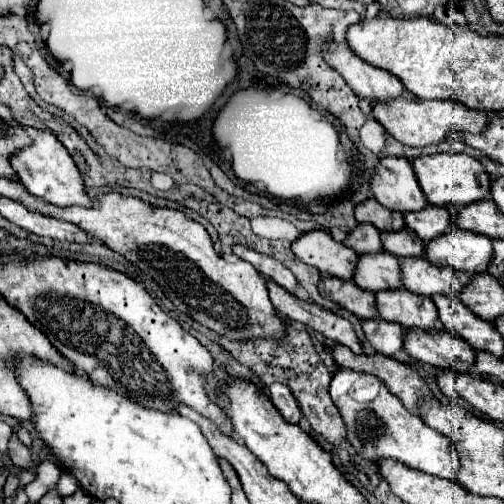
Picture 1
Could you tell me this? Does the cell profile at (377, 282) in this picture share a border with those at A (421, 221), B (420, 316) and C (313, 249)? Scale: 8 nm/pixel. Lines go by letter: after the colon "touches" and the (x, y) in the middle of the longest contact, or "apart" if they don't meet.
A: apart
B: touches (389, 290)
C: touches (355, 269)

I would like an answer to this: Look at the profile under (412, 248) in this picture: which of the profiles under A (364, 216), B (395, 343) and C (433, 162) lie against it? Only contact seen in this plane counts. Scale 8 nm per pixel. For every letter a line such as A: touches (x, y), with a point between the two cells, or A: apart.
A: touches (393, 231)
B: apart
C: apart

